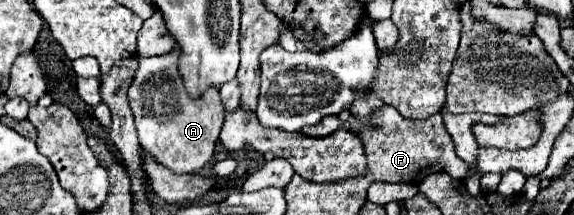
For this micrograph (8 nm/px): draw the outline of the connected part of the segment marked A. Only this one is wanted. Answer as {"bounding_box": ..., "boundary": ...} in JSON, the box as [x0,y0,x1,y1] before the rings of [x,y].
{"bounding_box":[128,47,224,173],"boundary":[[[178,47],[160,57],[140,57],[138,71],[128,89],[140,145],[174,173],[194,173],[214,155],[214,147],[224,123],[220,93],[210,87],[202,97],[190,99],[178,73]]]}

